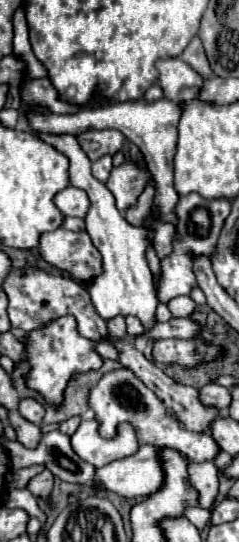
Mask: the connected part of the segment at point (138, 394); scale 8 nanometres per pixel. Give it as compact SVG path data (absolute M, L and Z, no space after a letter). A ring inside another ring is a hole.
M118 369L118 371L104 375L100 383L92 387L90 391L90 407L96 413L96 419L100 423L100 433L104 437L114 437L118 423L130 421L146 443L156 445L156 447L174 447L182 455L186 455L192 463L204 463L204 461L212 463L220 453L220 447L218 443L214 443L212 435L186 431L176 421L174 413L166 411L160 399L142 381L138 381L130 369Z

